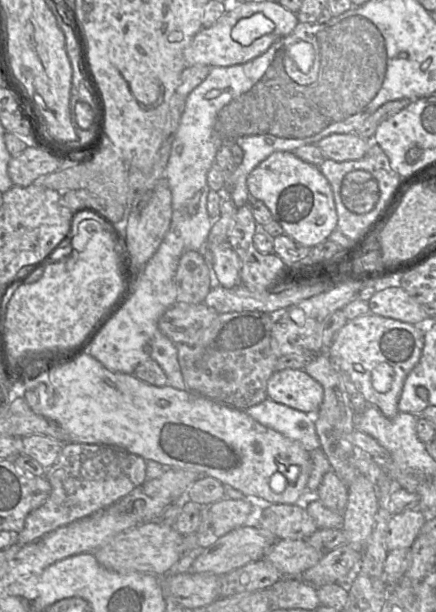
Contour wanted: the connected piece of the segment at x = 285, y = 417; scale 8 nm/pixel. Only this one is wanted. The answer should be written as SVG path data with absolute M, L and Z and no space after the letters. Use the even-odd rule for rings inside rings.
M270 398L244 410L261 425L299 442L308 452L320 448L314 416Z

